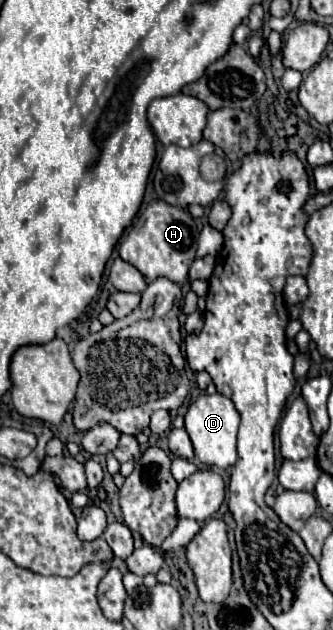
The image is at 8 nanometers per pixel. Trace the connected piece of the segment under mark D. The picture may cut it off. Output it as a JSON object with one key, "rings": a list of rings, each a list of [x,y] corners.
{"rings":[[[201,394],[185,412],[185,430],[193,442],[195,456],[205,466],[229,468],[237,460],[237,428],[239,428],[239,412],[233,402],[221,394]]]}

